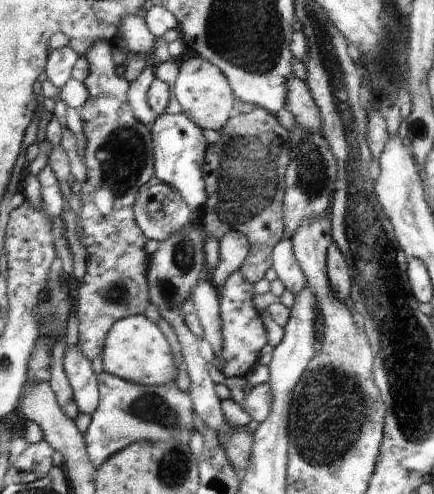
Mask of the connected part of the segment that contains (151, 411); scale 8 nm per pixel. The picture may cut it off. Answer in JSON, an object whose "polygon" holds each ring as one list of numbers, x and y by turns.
{"polygon":[[104,371,97,376,99,403,92,414,92,422,84,434,88,458,95,470,107,458,140,441,158,442,176,439,188,443,194,430,192,412,195,411,191,394,177,387,175,381,166,385,141,385,130,382]]}

